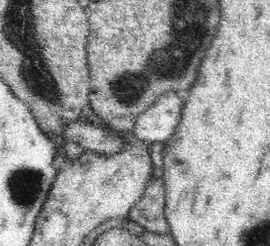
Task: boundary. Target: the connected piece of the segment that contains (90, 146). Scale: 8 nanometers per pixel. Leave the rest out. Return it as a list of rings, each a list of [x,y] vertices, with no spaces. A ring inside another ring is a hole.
[[[76,120],[63,129],[65,139],[74,141],[88,152],[115,154],[125,146],[125,138],[113,137],[108,131],[90,121]]]

